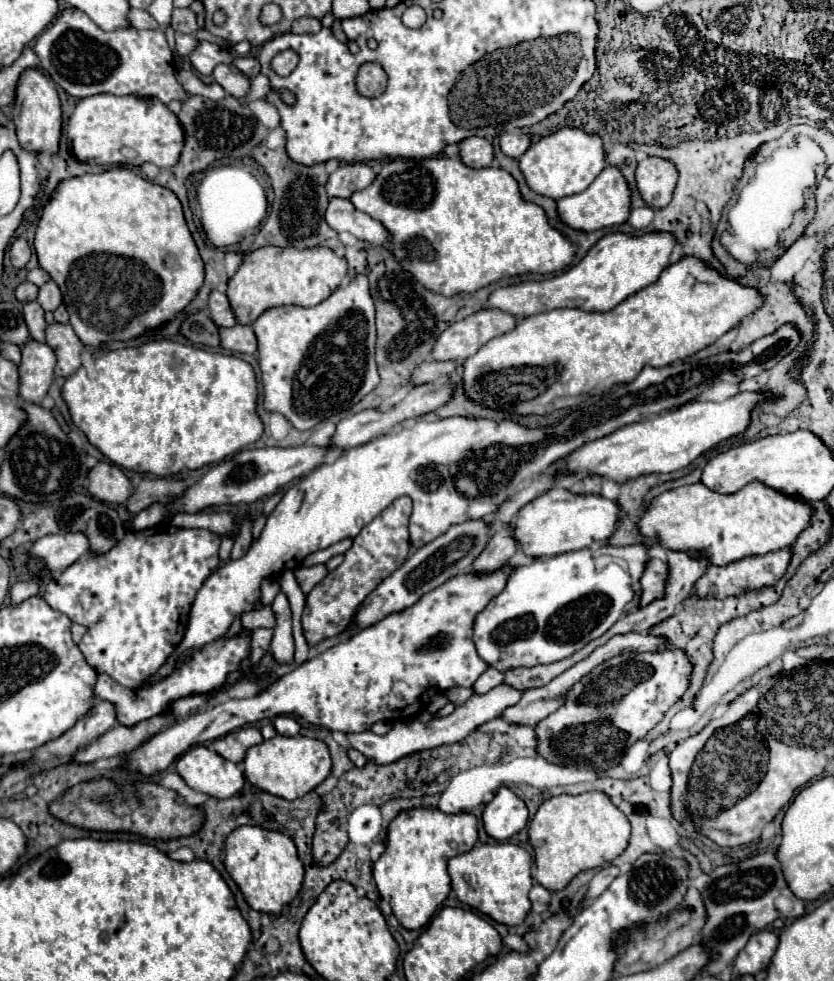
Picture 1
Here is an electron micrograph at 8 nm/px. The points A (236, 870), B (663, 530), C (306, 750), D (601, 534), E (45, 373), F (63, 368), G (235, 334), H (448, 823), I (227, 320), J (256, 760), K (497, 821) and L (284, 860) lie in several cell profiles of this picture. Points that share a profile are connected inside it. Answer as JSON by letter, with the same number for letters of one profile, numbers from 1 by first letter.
{"A":1,"B":2,"C":3,"D":4,"E":5,"F":6,"G":7,"H":8,"I":9,"J":3,"K":10,"L":1}

